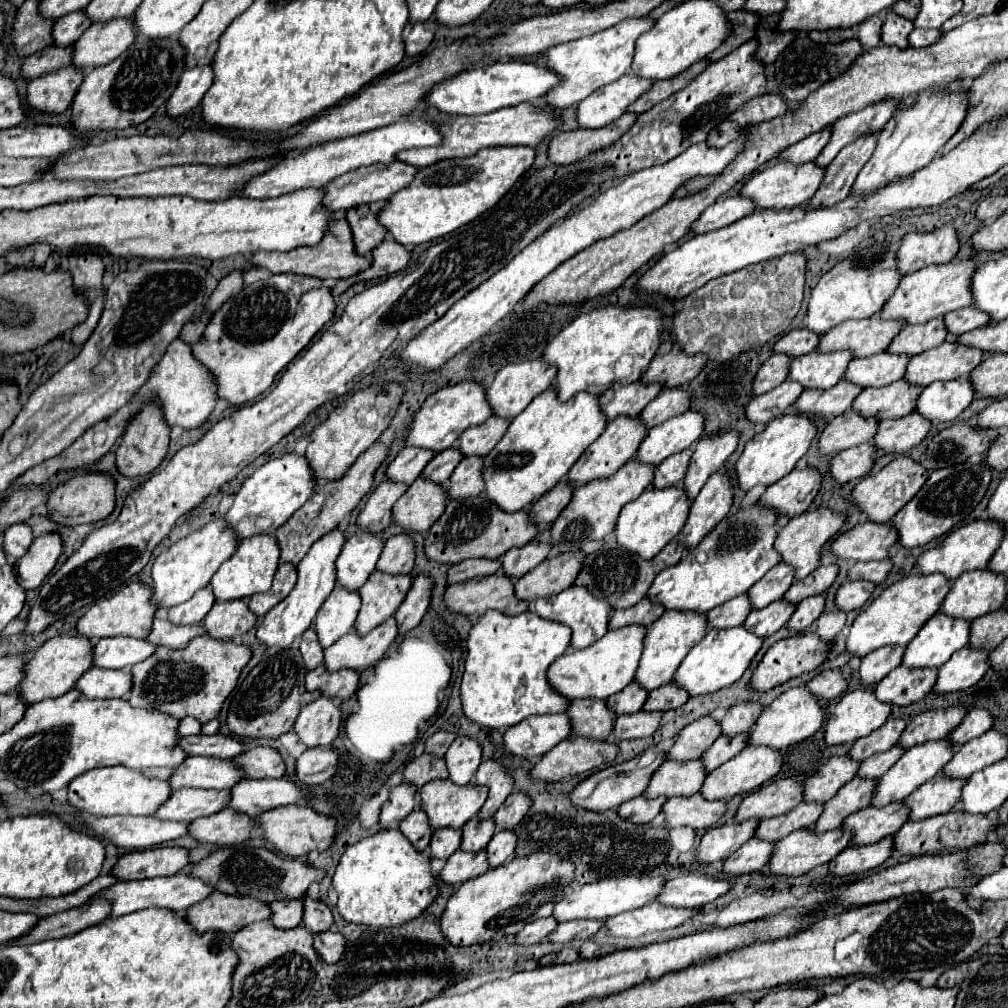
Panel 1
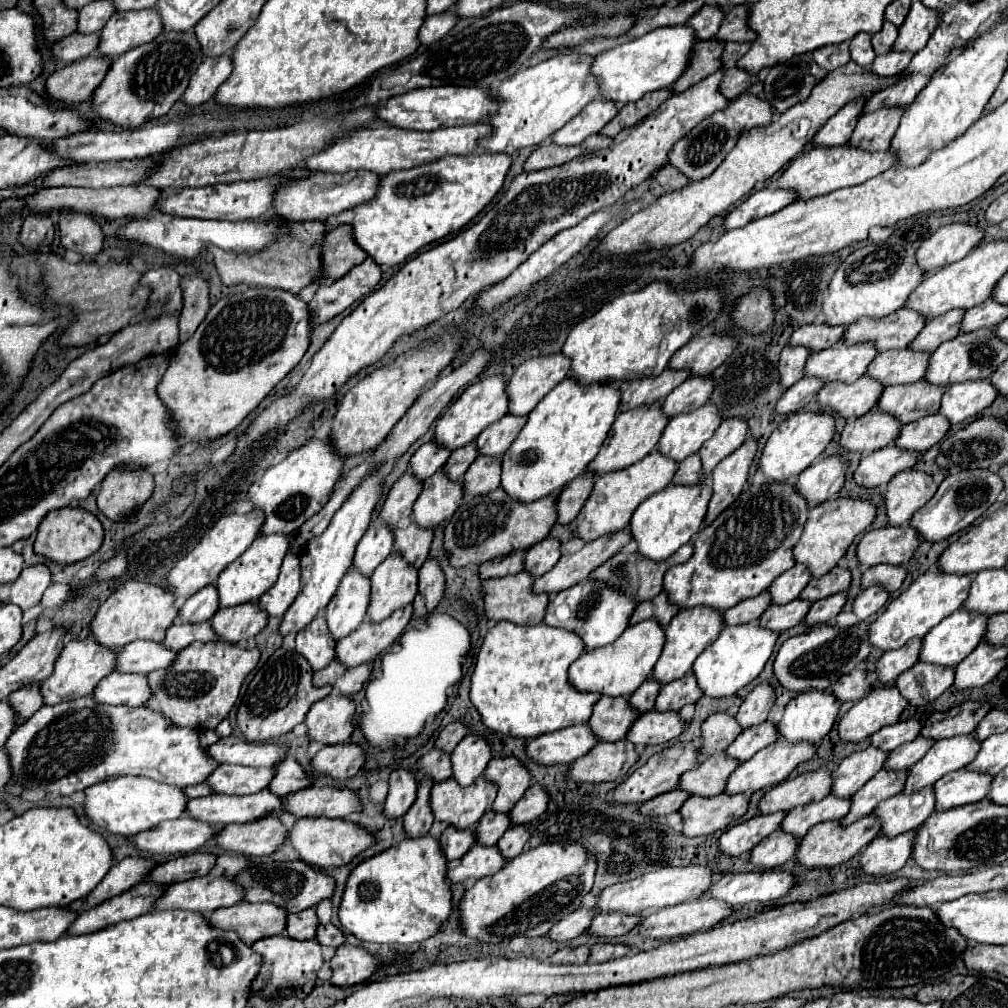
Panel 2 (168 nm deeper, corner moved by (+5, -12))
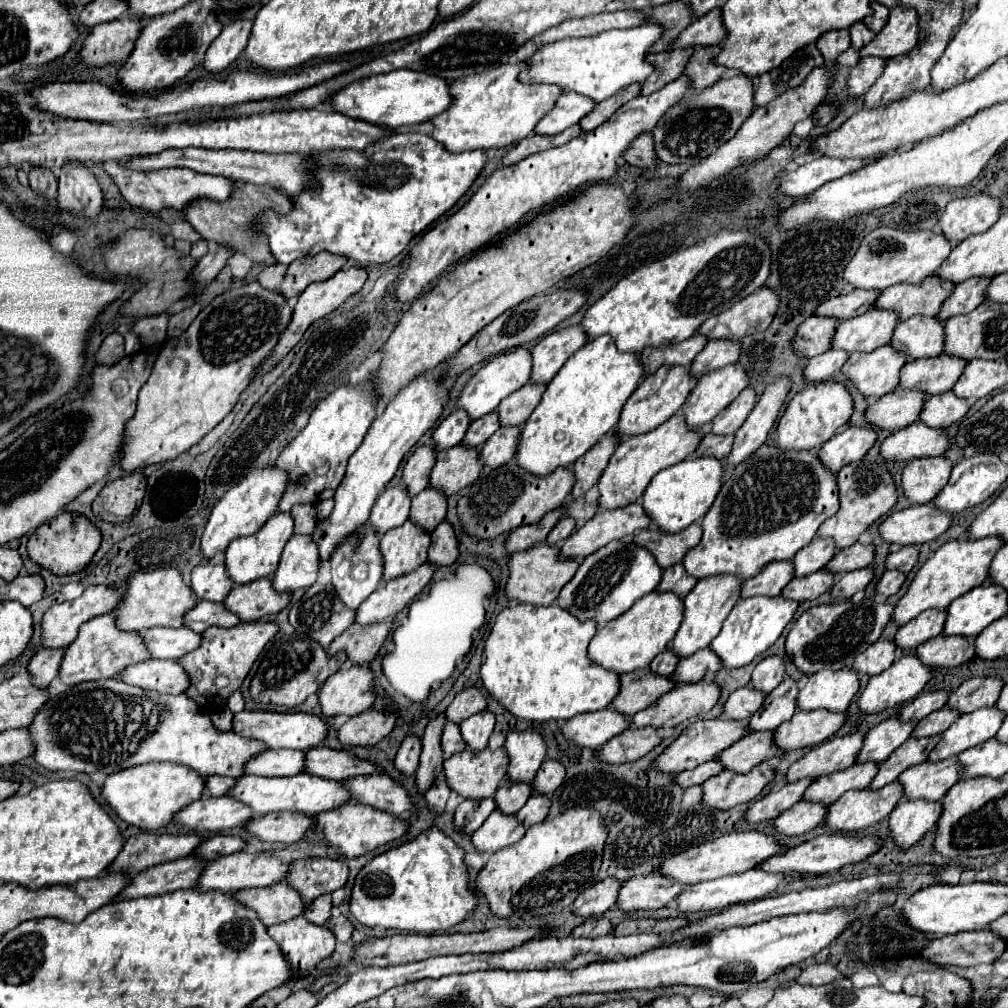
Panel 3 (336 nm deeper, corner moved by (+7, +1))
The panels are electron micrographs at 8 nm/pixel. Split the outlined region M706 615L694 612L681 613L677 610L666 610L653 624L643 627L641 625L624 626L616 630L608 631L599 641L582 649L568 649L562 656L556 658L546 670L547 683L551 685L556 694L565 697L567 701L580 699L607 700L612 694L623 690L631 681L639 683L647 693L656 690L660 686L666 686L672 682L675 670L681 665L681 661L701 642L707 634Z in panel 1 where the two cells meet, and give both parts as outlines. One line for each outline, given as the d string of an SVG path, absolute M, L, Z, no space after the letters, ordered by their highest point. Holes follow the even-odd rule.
M666 610L666 613L646 627L643 650L634 682L639 683L640 687L644 687L647 693L672 682L675 670L681 665L681 661L696 644L701 642L707 631L706 615L690 611L681 613L677 610Z
M624 626L608 631L599 641L582 649L568 649L546 670L547 683L567 701L580 699L607 700L634 681L639 666L646 627Z

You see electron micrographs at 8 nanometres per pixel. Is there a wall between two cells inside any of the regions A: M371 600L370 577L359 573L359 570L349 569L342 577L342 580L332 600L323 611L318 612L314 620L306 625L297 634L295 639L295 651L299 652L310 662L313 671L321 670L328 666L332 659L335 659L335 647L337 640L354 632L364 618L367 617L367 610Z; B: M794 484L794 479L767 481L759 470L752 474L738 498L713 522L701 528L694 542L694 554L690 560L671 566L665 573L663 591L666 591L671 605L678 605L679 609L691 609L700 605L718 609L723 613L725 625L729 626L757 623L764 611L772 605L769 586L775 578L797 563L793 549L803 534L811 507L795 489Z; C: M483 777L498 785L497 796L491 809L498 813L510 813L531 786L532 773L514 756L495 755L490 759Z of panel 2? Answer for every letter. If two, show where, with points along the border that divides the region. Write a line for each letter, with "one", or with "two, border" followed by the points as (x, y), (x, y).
A: two, border (324, 610), (326, 628), (336, 640)
B: two, border (768, 589), (766, 588), (752, 597), (747, 597), (722, 612)
C: one

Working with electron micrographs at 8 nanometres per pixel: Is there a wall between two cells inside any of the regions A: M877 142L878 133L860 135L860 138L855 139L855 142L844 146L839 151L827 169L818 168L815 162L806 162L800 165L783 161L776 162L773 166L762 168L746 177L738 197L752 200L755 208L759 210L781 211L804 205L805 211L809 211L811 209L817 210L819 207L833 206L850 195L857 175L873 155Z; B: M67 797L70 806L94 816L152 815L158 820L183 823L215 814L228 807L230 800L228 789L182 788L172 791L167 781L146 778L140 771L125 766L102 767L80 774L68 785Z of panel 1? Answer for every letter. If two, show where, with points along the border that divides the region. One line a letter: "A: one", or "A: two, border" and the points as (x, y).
A: two, border (825, 169), (815, 193), (803, 204)
B: two, border (171, 790), (161, 803), (152, 815)

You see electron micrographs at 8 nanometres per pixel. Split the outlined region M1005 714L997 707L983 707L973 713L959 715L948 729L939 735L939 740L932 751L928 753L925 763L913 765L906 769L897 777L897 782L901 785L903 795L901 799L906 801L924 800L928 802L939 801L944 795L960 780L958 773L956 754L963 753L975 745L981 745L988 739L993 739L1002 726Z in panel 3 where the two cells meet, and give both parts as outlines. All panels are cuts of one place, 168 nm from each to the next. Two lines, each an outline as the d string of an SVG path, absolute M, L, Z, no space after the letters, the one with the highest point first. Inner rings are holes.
M983 707L973 713L959 715L948 729L939 735L939 740L928 753L925 763L943 761L963 753L975 745L993 739L1002 726L1005 714L997 707Z
M956 757L913 765L897 777L906 801L939 801L959 780Z

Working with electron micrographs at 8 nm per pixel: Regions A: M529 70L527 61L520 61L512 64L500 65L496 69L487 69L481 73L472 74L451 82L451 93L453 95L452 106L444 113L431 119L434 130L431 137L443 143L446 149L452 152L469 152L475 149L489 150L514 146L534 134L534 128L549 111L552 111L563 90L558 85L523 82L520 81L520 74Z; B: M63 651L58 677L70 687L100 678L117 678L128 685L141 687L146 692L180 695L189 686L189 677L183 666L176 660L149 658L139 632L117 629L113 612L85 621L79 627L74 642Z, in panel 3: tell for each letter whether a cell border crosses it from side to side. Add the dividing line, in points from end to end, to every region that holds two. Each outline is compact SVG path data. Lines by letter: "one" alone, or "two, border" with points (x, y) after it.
A: one
B: two, border (149, 658), (128, 665), (118, 674), (118, 678)

